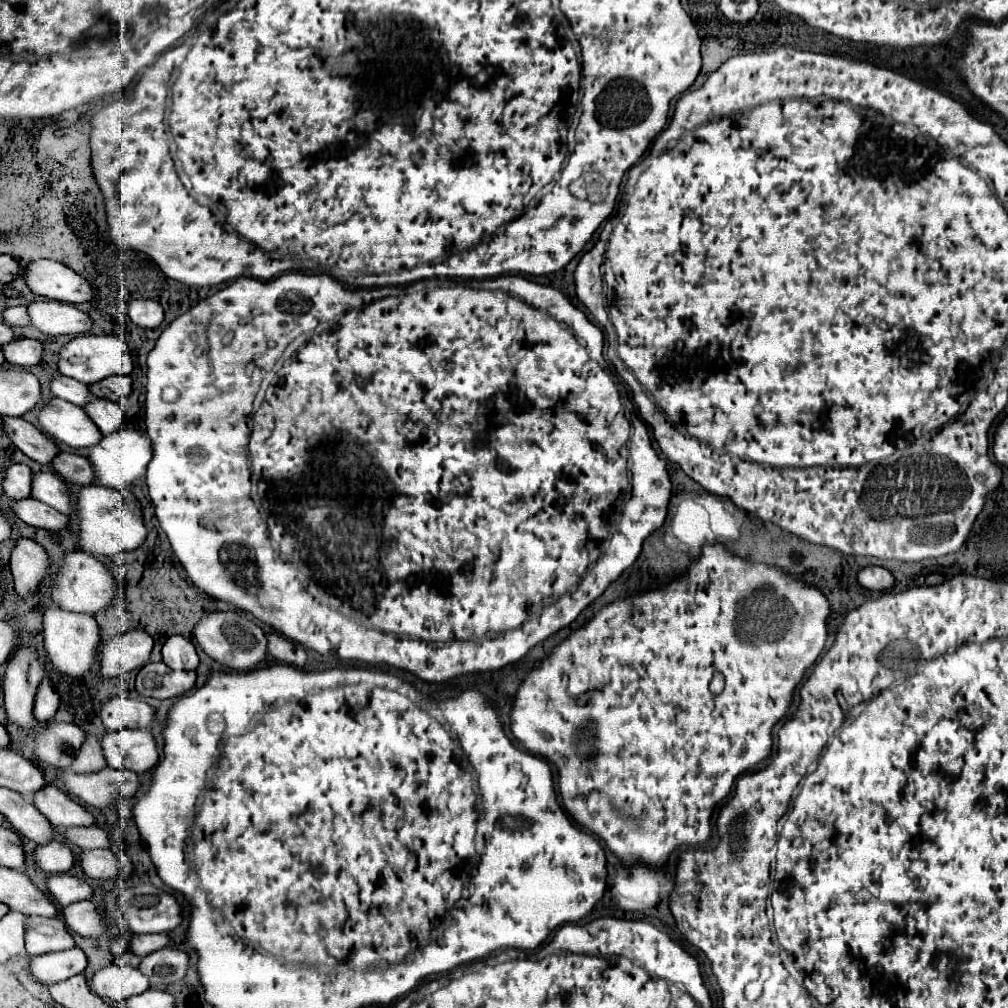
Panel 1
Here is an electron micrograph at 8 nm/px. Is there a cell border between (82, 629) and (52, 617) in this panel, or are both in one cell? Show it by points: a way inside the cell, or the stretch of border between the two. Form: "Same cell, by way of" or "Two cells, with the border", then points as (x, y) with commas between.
Same cell, by way of (70, 620)

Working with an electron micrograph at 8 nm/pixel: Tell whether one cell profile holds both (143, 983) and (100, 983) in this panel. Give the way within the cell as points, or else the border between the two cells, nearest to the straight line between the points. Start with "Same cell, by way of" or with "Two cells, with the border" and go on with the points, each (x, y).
Same cell, by way of (121, 979)

